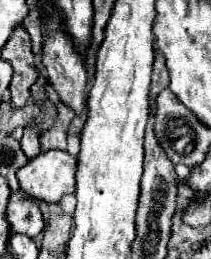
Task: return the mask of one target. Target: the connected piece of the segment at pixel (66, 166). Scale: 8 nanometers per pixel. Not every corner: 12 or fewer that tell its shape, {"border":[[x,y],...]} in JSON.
{"border":[[52,149],[16,171],[32,199],[76,189],[76,157]]}

